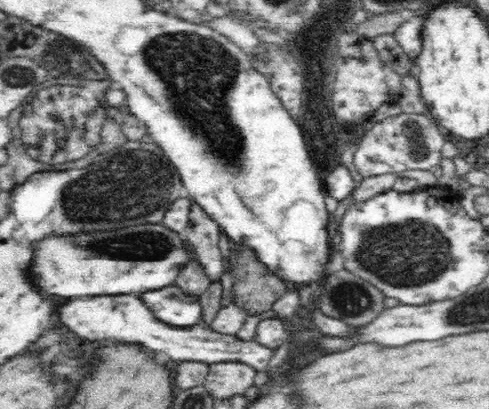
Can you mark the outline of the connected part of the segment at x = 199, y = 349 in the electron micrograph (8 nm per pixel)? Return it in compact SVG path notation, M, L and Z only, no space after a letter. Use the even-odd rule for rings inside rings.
M137 295L116 296L116 298L94 298L94 300L72 300L68 302L68 328L88 340L114 338L122 342L134 342L154 352L166 352L172 358L172 365L181 363L202 363L206 366L224 363L242 363L264 373L273 351L253 339L241 340L236 335L224 335L207 329L200 324L180 329L164 325L154 317Z

